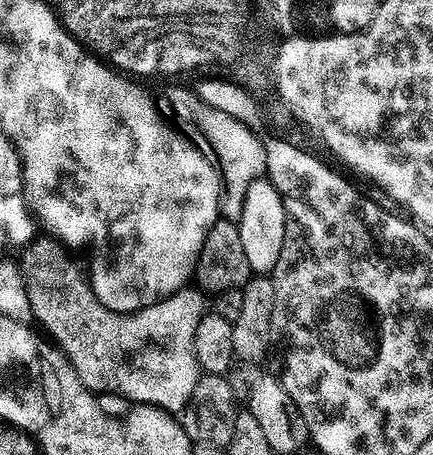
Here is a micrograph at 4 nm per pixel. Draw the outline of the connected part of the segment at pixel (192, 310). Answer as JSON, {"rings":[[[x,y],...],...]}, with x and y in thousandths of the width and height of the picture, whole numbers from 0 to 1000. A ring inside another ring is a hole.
{"rings":[[[81,523],[46,554],[60,655],[69,666],[72,697],[81,705],[88,701],[85,719],[122,749],[166,804],[166,813],[176,813],[185,840],[194,840],[194,848],[210,862],[256,862],[263,870],[303,879],[298,886],[309,892],[365,897],[390,910],[418,908],[439,881],[439,868],[462,824],[448,754],[453,716],[462,716],[462,699],[480,684],[473,659],[478,653],[455,631],[432,629],[319,686],[261,686],[226,662],[201,600],[180,591],[178,576],[159,563],[164,556],[155,538],[132,523],[106,525],[111,527]]]}

